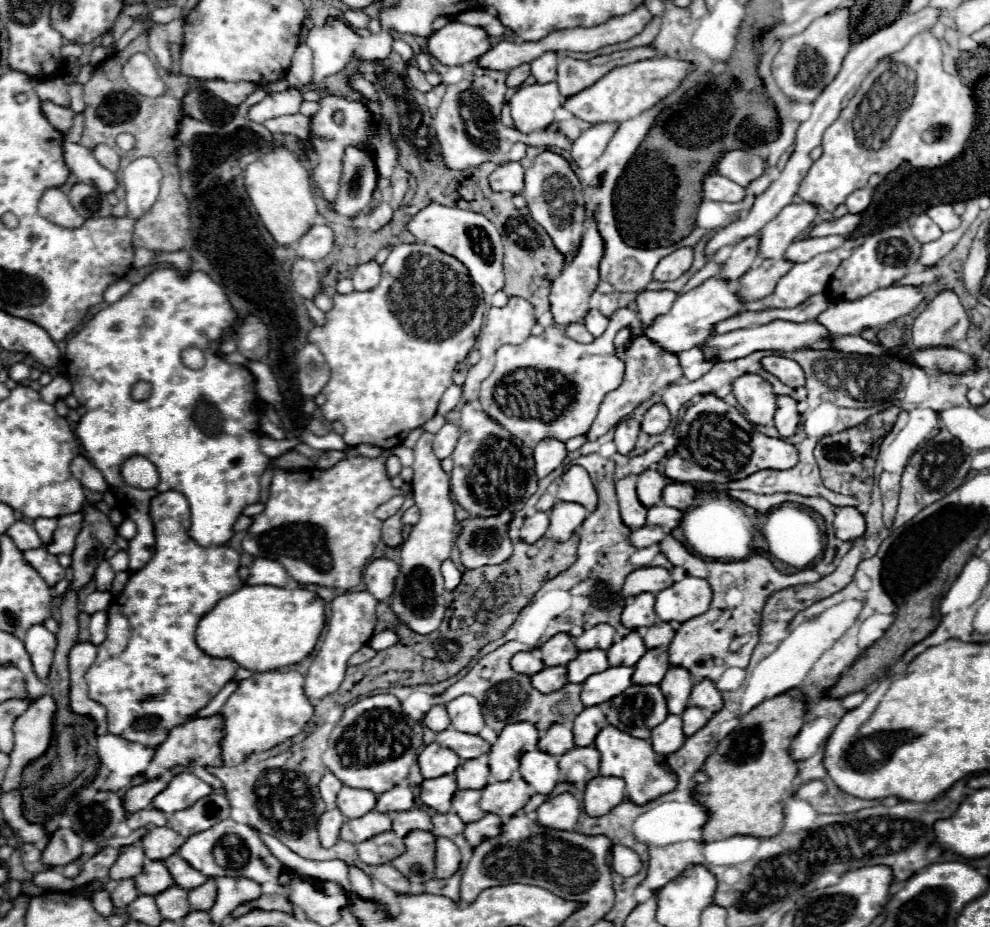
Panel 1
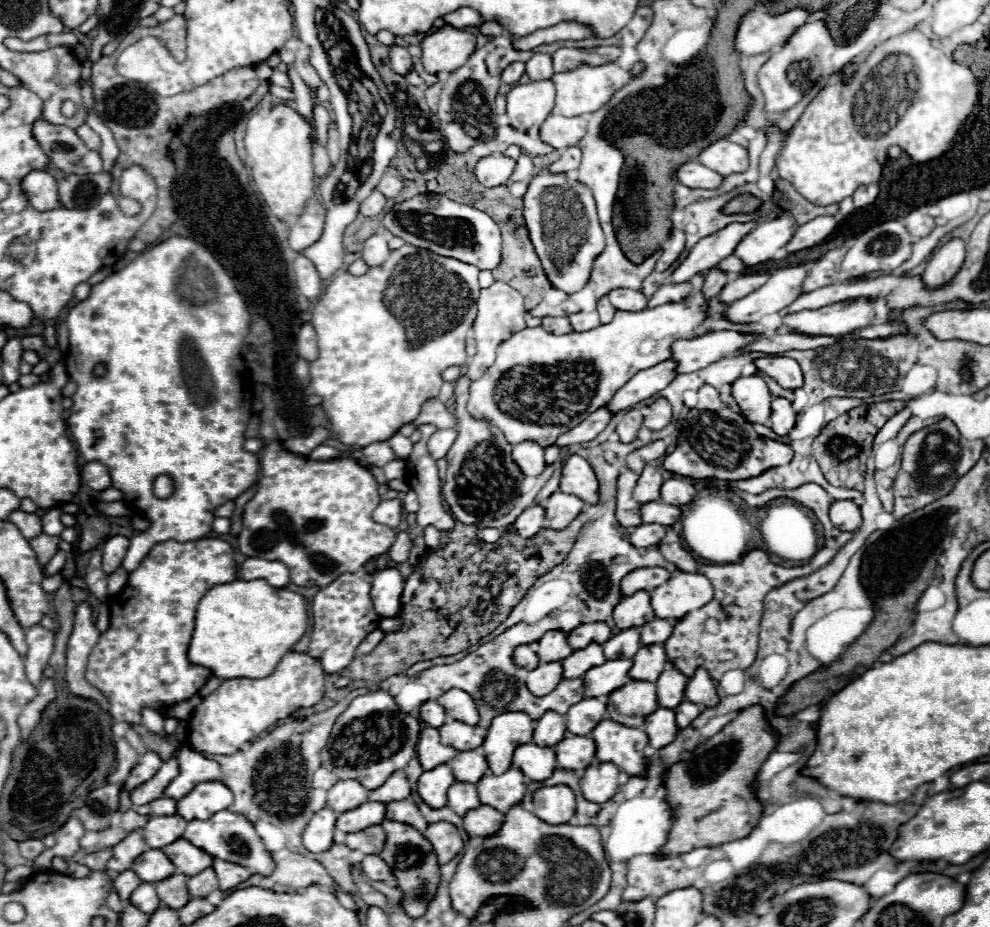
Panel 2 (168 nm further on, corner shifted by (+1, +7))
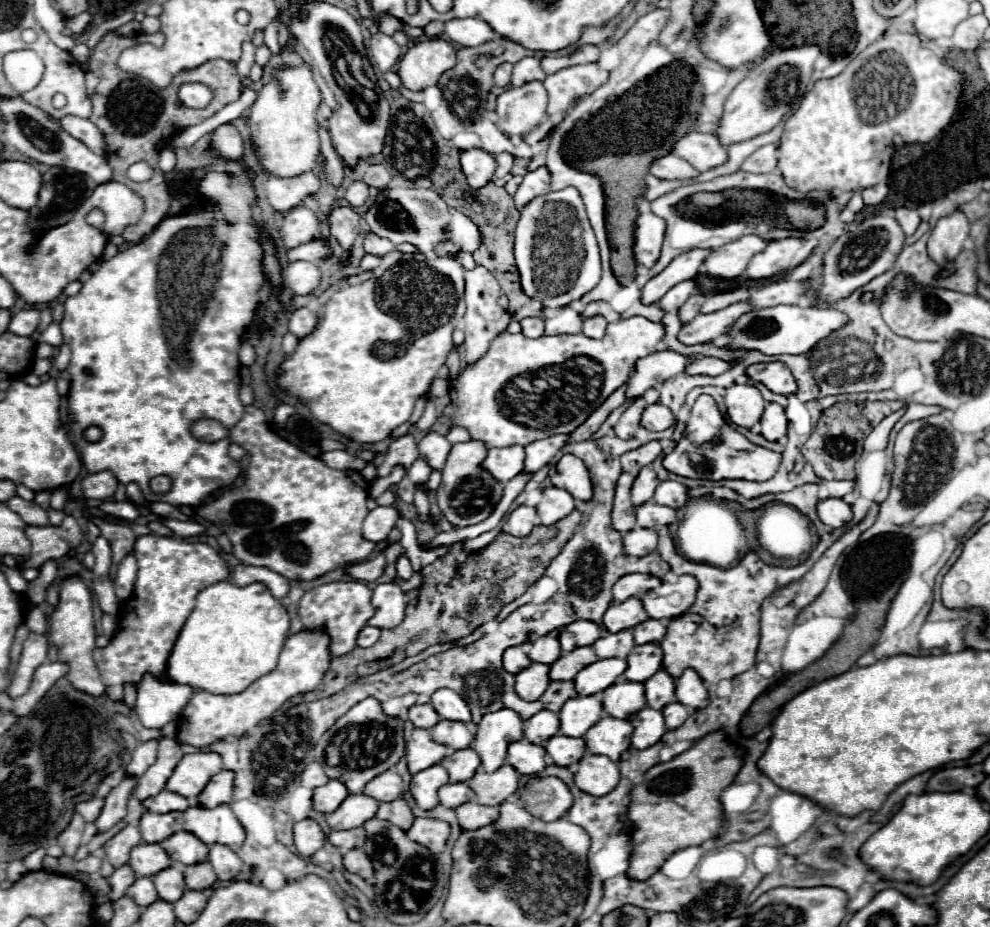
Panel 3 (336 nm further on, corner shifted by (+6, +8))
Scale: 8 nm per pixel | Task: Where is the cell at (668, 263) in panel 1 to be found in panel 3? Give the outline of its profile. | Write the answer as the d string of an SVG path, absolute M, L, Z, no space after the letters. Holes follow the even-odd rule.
M640 212L634 222L634 258L640 266L652 266L662 248L666 222L652 212Z

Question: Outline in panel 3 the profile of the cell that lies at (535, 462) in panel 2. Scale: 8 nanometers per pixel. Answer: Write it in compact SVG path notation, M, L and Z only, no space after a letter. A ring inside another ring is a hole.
M510 446L510 448L488 448L486 458L482 460L480 468L492 474L494 480L506 484L522 470L524 460L524 448L522 446Z

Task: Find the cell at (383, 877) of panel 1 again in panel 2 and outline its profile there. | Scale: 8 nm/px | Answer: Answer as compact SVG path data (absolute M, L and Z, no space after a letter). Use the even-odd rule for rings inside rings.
M367 855L361 863L361 869L373 881L393 881L395 879L391 867L379 855Z

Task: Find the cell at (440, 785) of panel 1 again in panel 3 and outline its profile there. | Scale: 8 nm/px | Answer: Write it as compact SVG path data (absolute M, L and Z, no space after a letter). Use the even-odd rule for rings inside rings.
M434 764L422 772L416 772L410 782L410 794L414 796L420 810L432 810L440 804L438 788L448 782L448 772L442 764Z

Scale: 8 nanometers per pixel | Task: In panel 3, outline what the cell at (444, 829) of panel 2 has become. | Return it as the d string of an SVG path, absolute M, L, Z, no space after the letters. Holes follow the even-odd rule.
M416 818L406 836L422 846L426 846L430 852L440 854L446 846L450 834L450 826L436 818Z

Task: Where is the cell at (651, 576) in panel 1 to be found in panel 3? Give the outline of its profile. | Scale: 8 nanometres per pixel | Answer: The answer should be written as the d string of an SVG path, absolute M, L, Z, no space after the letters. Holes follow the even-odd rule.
M630 574L630 576L622 576L618 580L618 584L614 584L614 602L624 602L626 598L632 596L642 596L648 590L658 588L662 582L654 576L646 576L646 574Z

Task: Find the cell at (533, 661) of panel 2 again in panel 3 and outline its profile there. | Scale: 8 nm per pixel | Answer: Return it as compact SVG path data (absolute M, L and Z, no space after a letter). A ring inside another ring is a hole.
M524 646L508 648L502 656L502 662L504 662L504 670L510 672L510 674L518 674L518 672L522 672L524 668L528 668L532 664L532 660L528 658Z

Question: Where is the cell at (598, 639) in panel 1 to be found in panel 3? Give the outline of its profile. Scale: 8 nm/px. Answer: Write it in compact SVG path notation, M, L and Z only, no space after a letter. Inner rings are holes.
M578 620L578 622L572 622L568 626L564 626L560 630L560 646L564 652L570 652L578 646L592 646L598 638L602 638L606 632L594 624L594 622L586 622L586 620Z

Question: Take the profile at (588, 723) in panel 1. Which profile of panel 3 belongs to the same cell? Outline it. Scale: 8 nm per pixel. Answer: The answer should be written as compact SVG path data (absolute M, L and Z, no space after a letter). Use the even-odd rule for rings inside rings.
M598 694L570 698L562 706L558 716L560 716L560 734L580 738L604 716L602 700Z

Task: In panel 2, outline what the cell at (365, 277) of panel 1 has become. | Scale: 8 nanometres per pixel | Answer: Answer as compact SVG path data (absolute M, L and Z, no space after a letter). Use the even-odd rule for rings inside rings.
M373 235L363 243L361 259L369 267L379 267L385 261L387 255L389 255L389 247L387 247L387 237L385 235Z

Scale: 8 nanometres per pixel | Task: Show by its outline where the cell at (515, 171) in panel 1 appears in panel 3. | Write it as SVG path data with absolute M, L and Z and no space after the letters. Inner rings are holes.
M472 148L472 150L462 150L460 152L460 166L462 172L472 188L482 188L490 182L494 170L496 170L496 160L492 154Z

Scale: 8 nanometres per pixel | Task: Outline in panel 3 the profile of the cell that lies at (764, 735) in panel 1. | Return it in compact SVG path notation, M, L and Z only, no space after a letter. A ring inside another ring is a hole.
M714 732L674 760L650 768L630 790L624 824L632 828L628 836L634 848L626 876L630 880L648 880L676 850L700 846L702 842L716 838L718 826L722 824L718 796L732 784L740 766L742 758L738 758L738 748L728 744L722 732Z

